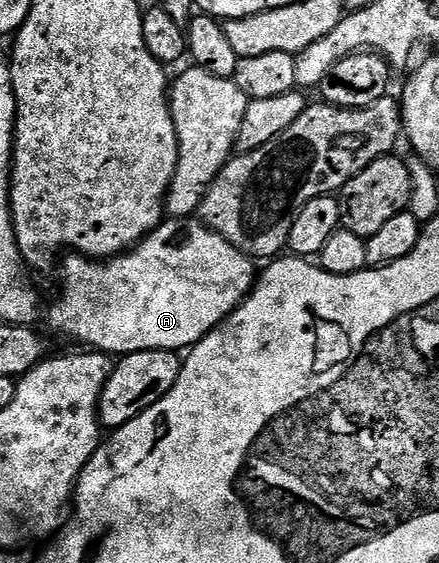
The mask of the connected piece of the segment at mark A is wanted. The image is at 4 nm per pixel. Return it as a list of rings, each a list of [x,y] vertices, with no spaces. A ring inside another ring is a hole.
[[[191,218],[164,219],[151,235],[143,237],[134,248],[120,255],[112,256],[106,262],[99,258],[88,258],[78,254],[68,255],[66,259],[68,260],[63,264],[63,297],[51,308],[51,324],[61,335],[68,336],[71,340],[80,340],[83,343],[80,345],[96,352],[106,352],[115,358],[141,350],[164,348],[174,352],[190,349],[201,338],[208,336],[213,329],[226,321],[227,317],[243,303],[243,299],[251,293],[257,279],[257,264],[252,257],[246,256],[241,250],[237,250],[229,242],[225,242],[225,238],[221,238],[211,229],[206,228],[203,223]]]

